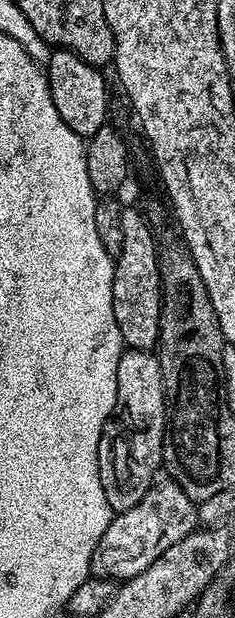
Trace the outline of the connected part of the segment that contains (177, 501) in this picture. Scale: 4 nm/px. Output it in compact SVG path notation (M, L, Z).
M173 482L151 487L141 500L129 509L119 511L110 519L110 524L97 542L90 557L91 573L97 577L109 578L120 582L134 578L150 567L172 544L178 543L184 536L193 533L197 525L197 507L190 497Z

